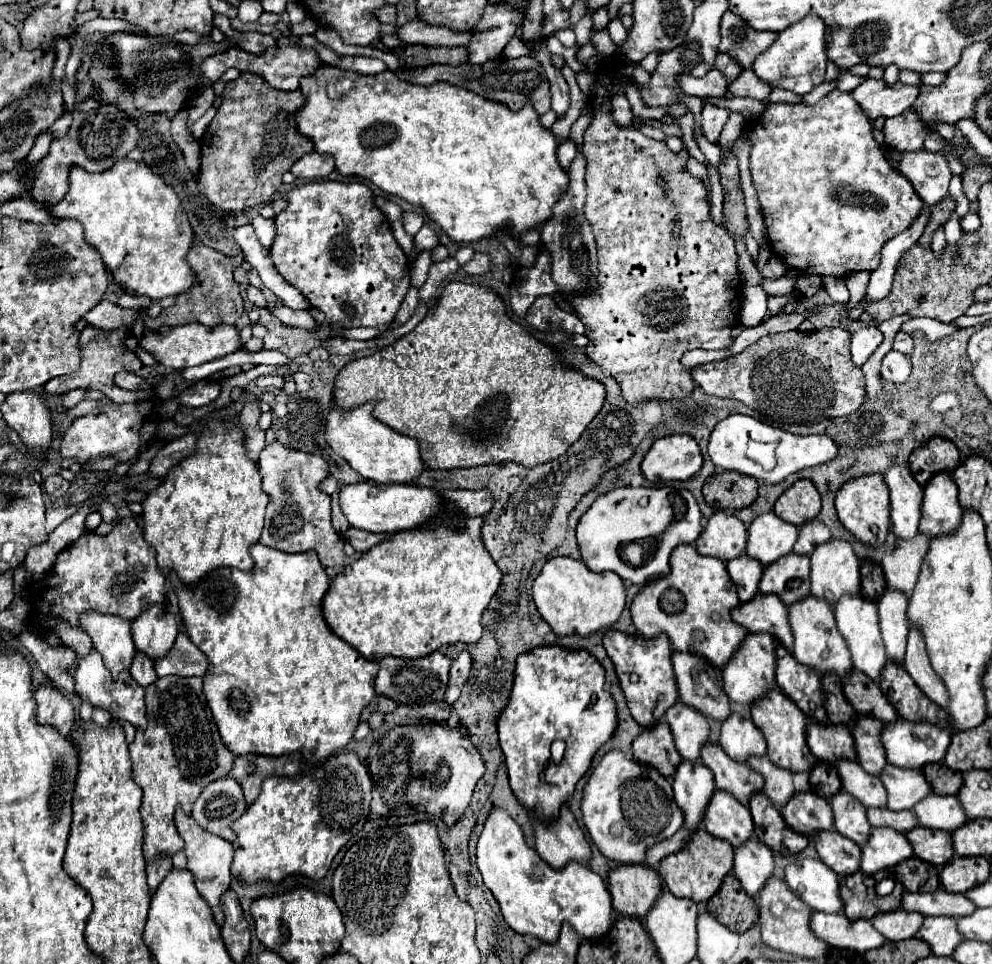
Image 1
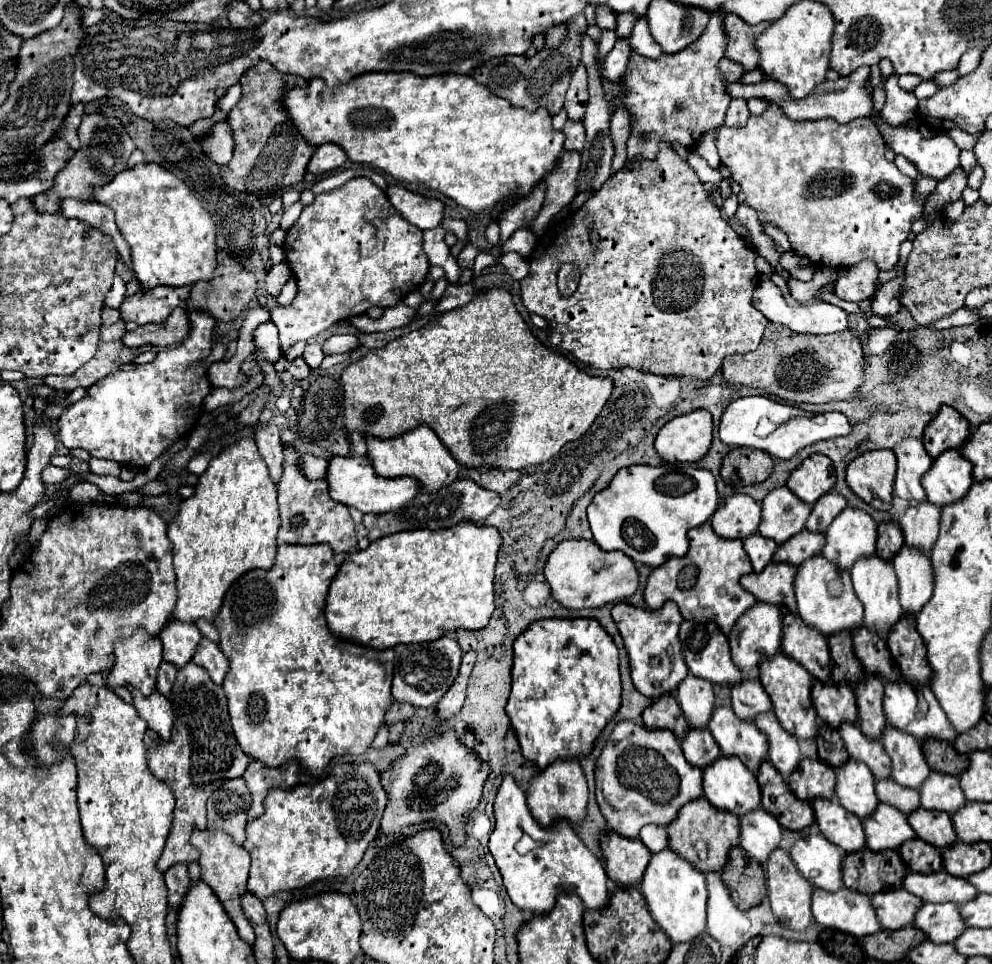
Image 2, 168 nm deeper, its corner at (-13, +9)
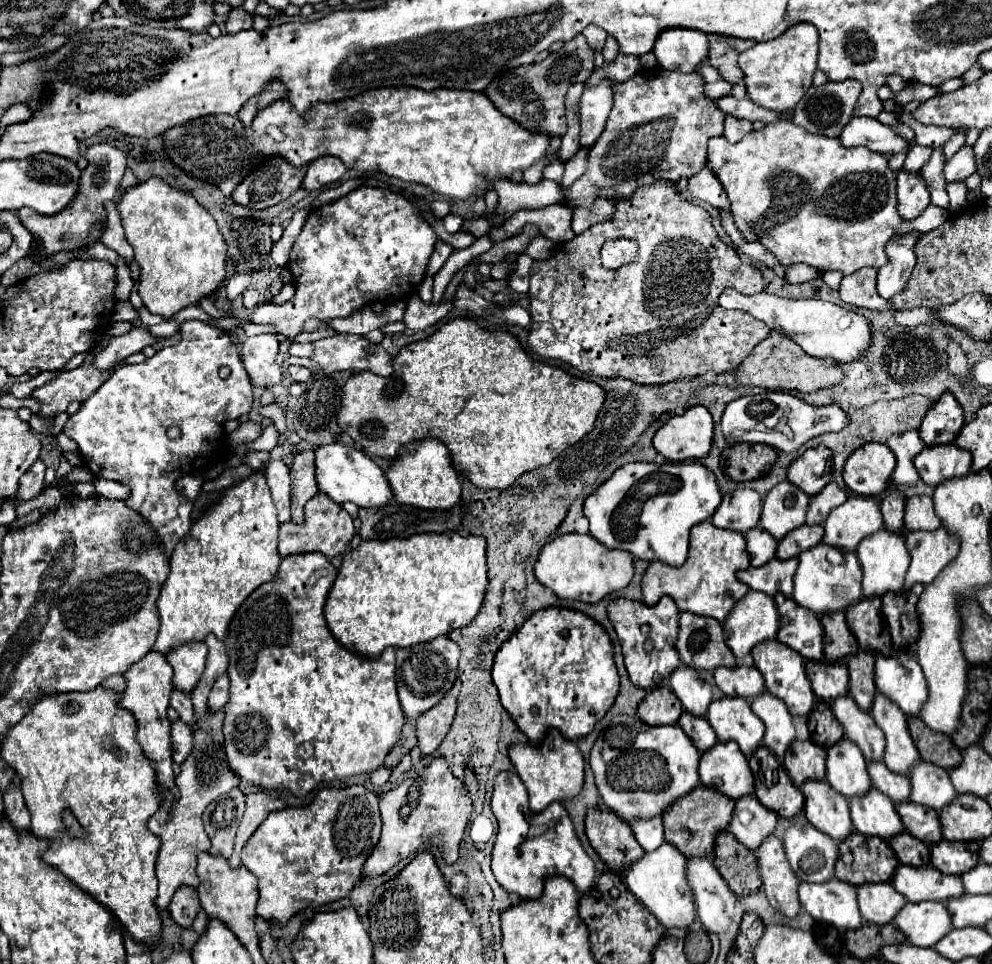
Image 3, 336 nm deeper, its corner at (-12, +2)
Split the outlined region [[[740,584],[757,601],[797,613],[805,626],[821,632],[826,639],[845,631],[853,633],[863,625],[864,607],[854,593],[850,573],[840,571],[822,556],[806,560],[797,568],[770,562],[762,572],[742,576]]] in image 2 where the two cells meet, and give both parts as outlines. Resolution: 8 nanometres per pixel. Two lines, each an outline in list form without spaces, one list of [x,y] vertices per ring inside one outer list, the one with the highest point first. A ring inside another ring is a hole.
[[[815,557],[797,567],[794,580],[797,615],[804,625],[821,632],[826,639],[838,633],[853,633],[863,625],[864,607],[853,590],[849,572],[840,571],[826,558]]]
[[[770,562],[762,572],[751,572],[740,578],[744,590],[753,594],[759,602],[772,604],[778,609],[788,608],[797,613],[794,580],[797,569],[788,564]]]

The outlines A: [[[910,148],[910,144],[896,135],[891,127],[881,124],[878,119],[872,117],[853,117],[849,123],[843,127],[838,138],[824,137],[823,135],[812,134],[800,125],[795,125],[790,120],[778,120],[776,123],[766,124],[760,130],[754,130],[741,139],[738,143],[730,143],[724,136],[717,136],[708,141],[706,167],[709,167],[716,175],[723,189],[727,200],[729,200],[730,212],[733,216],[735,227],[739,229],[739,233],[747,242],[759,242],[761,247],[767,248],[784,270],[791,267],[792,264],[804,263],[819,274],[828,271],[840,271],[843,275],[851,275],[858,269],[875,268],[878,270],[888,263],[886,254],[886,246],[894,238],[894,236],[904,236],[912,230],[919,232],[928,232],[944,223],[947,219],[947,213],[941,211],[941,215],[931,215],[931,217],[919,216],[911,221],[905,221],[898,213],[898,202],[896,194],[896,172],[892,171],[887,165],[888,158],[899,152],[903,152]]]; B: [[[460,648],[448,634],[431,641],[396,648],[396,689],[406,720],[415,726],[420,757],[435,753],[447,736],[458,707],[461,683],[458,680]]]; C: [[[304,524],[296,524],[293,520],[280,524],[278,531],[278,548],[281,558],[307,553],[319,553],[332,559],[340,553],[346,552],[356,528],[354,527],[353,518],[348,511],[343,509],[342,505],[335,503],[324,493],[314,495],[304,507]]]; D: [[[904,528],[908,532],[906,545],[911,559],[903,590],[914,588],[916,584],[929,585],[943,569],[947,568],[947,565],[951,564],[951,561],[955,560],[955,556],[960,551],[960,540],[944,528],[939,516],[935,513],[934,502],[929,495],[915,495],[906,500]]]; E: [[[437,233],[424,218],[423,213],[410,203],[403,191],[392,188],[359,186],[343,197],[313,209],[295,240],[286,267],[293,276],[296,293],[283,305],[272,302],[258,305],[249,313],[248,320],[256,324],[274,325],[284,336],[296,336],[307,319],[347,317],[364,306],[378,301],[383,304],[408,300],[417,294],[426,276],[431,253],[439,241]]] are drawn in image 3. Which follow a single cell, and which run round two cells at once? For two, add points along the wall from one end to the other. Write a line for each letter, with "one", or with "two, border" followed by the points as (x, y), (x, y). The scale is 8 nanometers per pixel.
A: two, border (838, 138), (838, 142), (846, 148), (859, 145), (880, 152), (888, 157)
B: two, border (457, 679), (451, 688), (413, 723)
C: one
D: two, border (941, 523), (930, 531), (914, 530), (908, 532)
E: one

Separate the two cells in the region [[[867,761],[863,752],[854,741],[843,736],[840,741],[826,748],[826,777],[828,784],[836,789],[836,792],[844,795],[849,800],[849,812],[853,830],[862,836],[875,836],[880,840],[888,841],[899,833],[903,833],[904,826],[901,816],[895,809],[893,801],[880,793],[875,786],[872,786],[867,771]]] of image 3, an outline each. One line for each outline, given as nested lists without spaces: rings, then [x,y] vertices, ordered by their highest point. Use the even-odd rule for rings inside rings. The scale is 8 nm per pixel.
[[[843,736],[826,748],[826,777],[828,784],[847,800],[866,795],[872,788],[867,761],[854,741]]]
[[[875,786],[869,788],[866,795],[850,797],[849,812],[853,830],[862,836],[888,841],[903,833],[903,822],[895,804]]]

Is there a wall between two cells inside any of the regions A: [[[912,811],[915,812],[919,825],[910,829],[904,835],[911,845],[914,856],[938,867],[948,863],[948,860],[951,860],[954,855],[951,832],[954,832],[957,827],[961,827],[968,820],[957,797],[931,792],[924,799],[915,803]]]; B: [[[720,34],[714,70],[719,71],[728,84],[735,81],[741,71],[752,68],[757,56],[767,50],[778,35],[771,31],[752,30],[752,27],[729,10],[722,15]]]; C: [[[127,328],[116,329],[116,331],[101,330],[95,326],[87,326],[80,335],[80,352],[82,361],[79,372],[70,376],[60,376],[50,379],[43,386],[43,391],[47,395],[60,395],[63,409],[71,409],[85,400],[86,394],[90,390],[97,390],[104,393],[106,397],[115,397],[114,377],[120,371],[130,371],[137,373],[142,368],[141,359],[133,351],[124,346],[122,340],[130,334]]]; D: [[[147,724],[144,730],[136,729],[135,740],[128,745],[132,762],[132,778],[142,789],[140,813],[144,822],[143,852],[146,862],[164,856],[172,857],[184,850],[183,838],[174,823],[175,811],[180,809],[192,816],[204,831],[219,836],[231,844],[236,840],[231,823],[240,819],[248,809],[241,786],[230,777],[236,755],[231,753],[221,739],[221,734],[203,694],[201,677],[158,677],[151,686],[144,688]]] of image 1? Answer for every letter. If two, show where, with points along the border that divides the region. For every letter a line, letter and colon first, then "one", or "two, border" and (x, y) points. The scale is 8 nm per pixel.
A: two, border (919, 825), (940, 828), (950, 832)
B: two, border (718, 54), (725, 53), (744, 69)
C: two, border (88, 391), (84, 388), (74, 388), (60, 395)
D: two, border (228, 774), (226, 777), (217, 778), (210, 782), (199, 793), (192, 806), (192, 815)

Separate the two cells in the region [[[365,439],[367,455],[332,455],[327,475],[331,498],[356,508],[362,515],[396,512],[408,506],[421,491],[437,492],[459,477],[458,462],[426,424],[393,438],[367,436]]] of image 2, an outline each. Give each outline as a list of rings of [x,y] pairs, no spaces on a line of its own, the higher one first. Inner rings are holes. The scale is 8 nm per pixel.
[[[420,424],[393,438],[367,436],[365,439],[368,449],[367,457],[376,474],[384,478],[410,476],[416,479],[419,486],[422,486],[423,492],[437,492],[439,488],[448,486],[459,477],[458,462],[452,453],[448,452],[432,428],[426,424]]]
[[[332,455],[329,460],[327,482],[330,496],[335,502],[356,508],[362,515],[396,512],[408,506],[408,503],[422,491],[422,486],[410,476],[384,478],[376,474],[367,455],[363,457]]]

